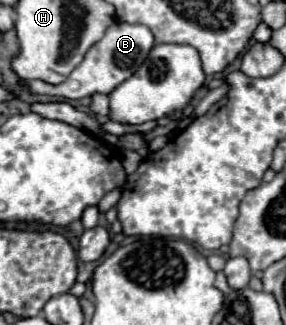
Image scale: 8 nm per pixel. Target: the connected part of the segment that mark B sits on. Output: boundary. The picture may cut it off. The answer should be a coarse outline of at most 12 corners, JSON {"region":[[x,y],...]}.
{"region":[[115,22],[61,84],[31,92],[79,100],[109,94],[155,46],[147,26]]}

